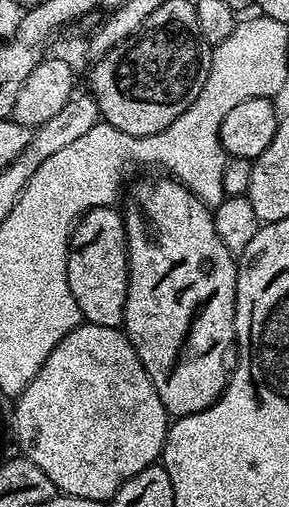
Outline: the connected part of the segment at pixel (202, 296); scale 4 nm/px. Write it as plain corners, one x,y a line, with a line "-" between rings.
157,175
161,177
145,177
142,181
137,181
133,186
128,186
127,197
129,193
129,202
126,203
125,209
123,208
123,216
125,219
125,238
127,239
127,247
133,245
133,241
153,241
153,245
149,245
149,253
141,253
141,257
133,257
129,260
129,277
128,277
128,291
127,299
124,303
124,319
122,321
123,329
126,337
132,343
133,350
139,355
140,361
144,365
144,369
147,371
149,378
152,379
153,386
159,391
159,397
163,400
163,405
166,410
170,413
172,418
186,417
189,414
197,414
201,410
205,410
207,407
211,406
221,397
222,391
225,386
228,385
229,375
232,372
234,363
236,361
236,348
234,343
236,342
236,333
234,331
234,317
235,317
235,297
237,295
237,261
235,254
224,245
223,239
220,238
216,231
216,223
214,221
214,214
211,212
210,206
204,205
201,200
195,196
186,185
182,185
180,181
176,179
170,179
165,175

